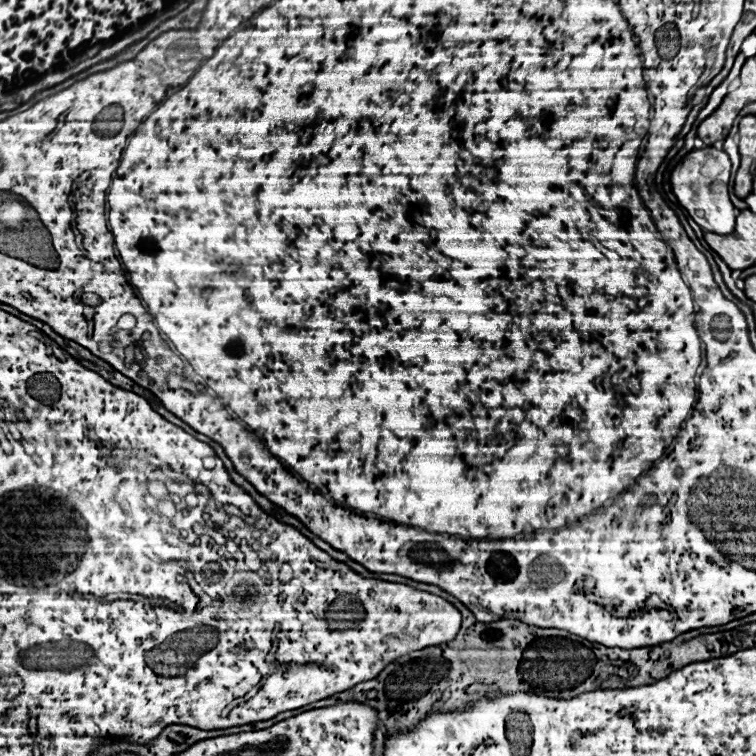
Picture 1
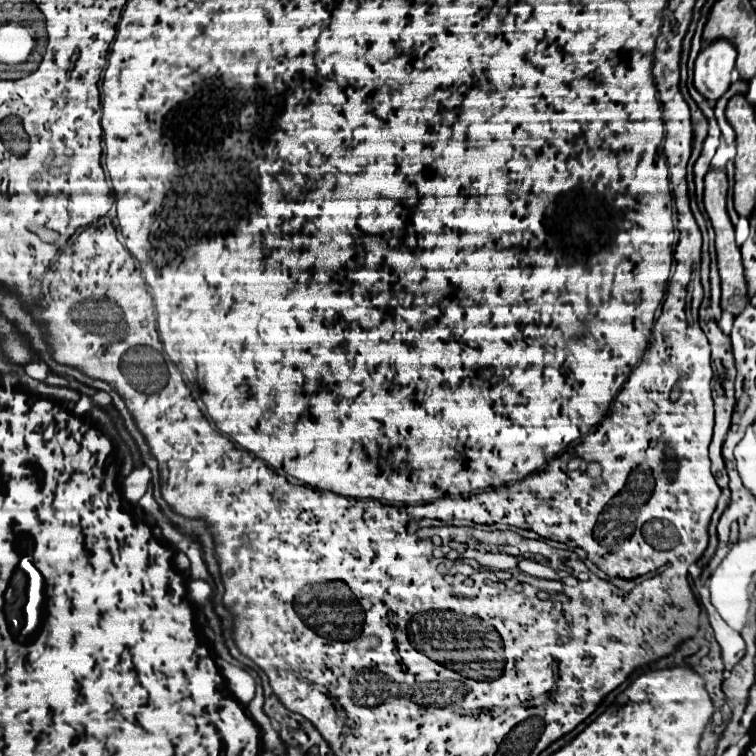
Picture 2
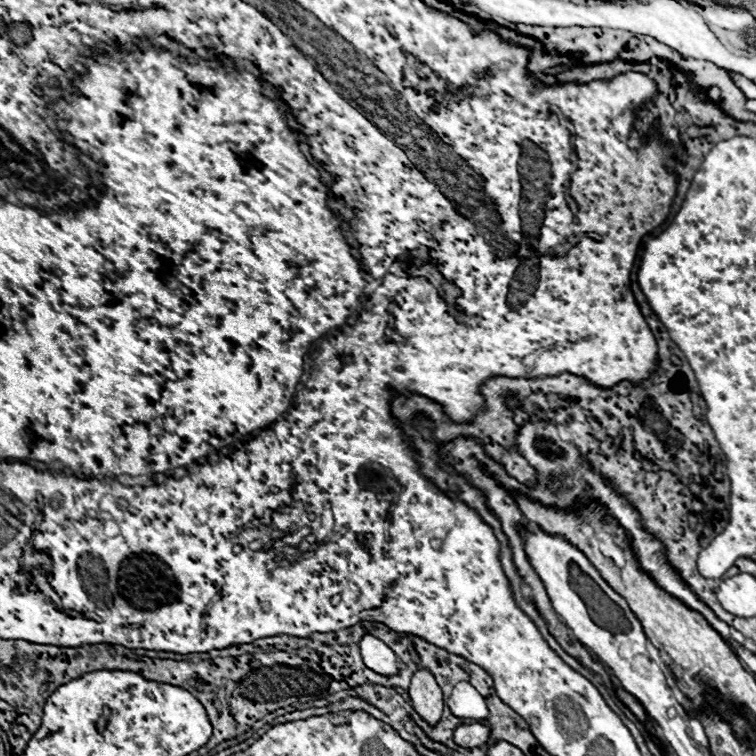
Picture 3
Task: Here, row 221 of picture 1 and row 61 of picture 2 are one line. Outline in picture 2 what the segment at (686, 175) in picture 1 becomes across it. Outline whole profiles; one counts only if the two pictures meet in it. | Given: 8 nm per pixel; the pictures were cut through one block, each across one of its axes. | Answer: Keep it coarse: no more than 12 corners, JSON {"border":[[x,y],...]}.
{"border":[[704,42],[694,62],[696,90],[716,102],[732,82],[736,48]]}

